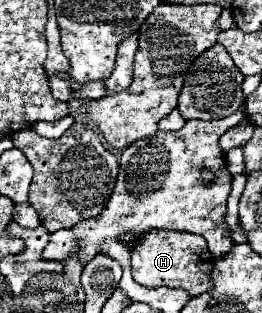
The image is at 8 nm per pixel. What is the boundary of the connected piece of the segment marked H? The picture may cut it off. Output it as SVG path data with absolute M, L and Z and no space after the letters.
M151 229L141 235L141 239L131 247L131 267L133 279L143 287L179 287L197 297L211 289L211 253L207 253L207 243L201 235L181 231L159 231Z

